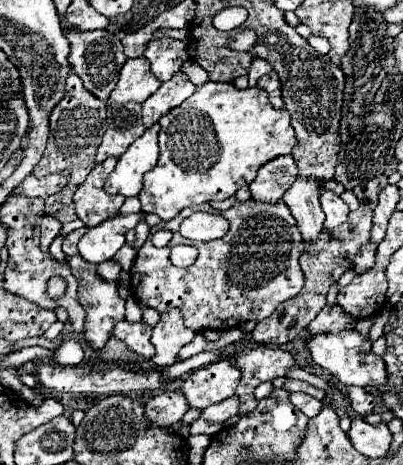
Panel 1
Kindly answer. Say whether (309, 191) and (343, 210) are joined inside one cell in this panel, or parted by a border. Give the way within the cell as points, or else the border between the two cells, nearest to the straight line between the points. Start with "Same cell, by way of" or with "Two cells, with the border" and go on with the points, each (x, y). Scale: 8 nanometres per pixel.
Two cells, with the border (324, 229), (325, 213), (323, 212), (323, 209), (320, 205), (320, 197), (321, 194), (328, 187)

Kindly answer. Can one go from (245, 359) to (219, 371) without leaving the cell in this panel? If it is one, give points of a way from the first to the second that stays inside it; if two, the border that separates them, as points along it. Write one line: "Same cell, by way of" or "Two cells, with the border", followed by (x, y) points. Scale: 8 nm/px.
Two cells, with the border (230, 359), (230, 361), (232, 363), (235, 363), (242, 372), (242, 378), (239, 382), (238, 388), (236, 389), (235, 395)

